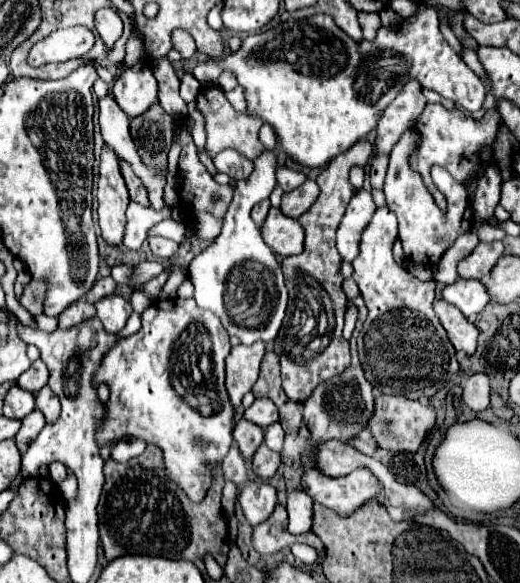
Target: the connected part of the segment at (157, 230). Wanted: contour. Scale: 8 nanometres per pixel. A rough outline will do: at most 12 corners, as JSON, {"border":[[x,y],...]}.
{"border":[[163,220],[148,232],[181,243],[186,225]]}

